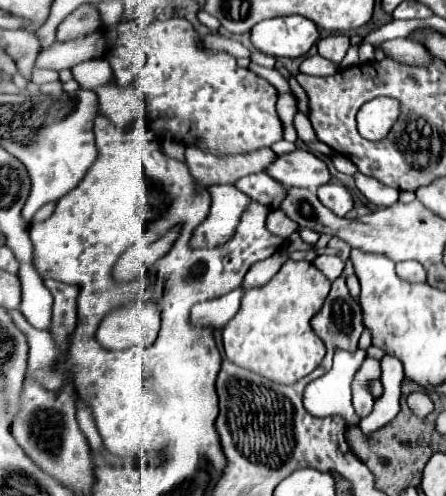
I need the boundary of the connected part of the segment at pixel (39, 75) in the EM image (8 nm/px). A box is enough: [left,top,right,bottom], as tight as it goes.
[31,68,59,84]

